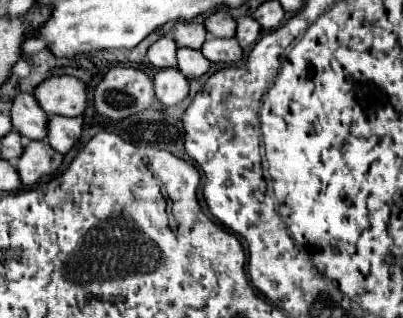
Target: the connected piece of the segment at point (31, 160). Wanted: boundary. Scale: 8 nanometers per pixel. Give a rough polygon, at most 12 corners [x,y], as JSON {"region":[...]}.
{"region":[[25,140],[17,172],[25,186],[51,178],[63,154],[45,140]]}

